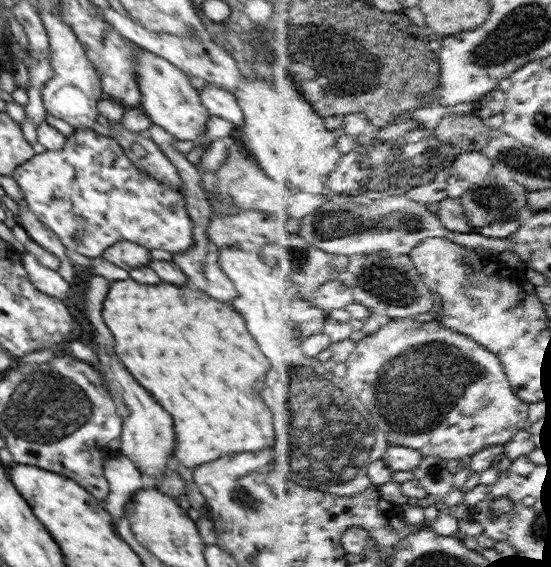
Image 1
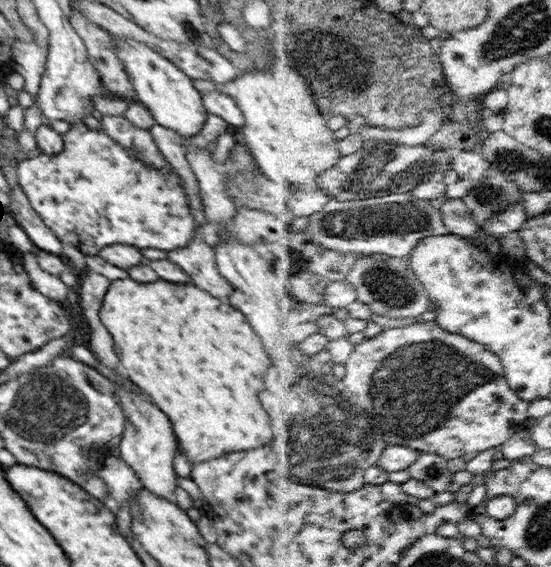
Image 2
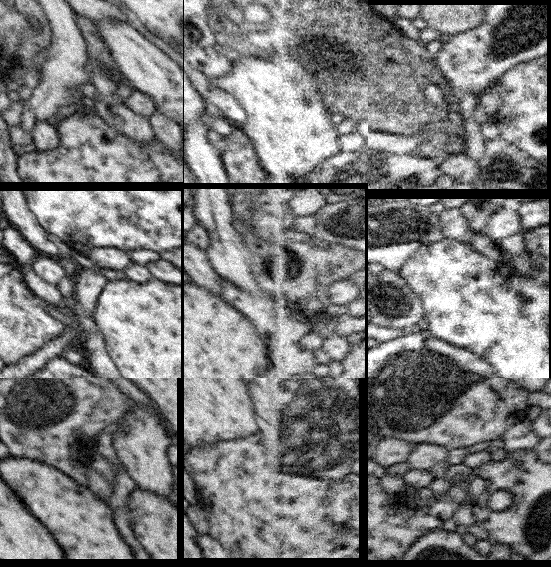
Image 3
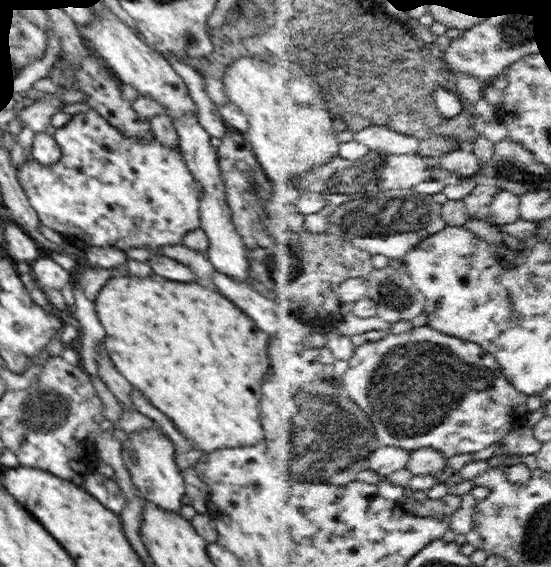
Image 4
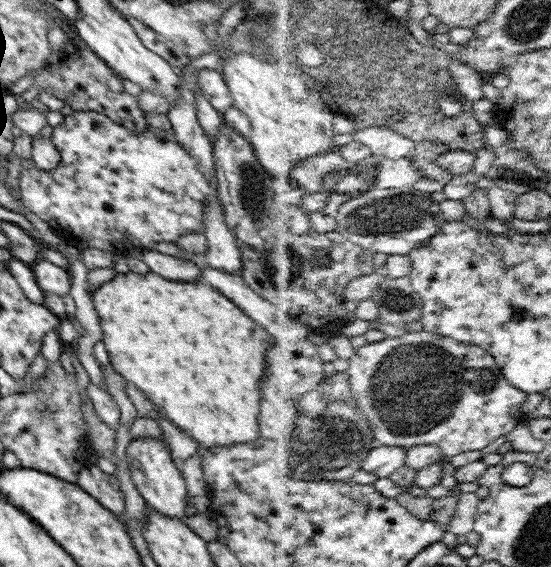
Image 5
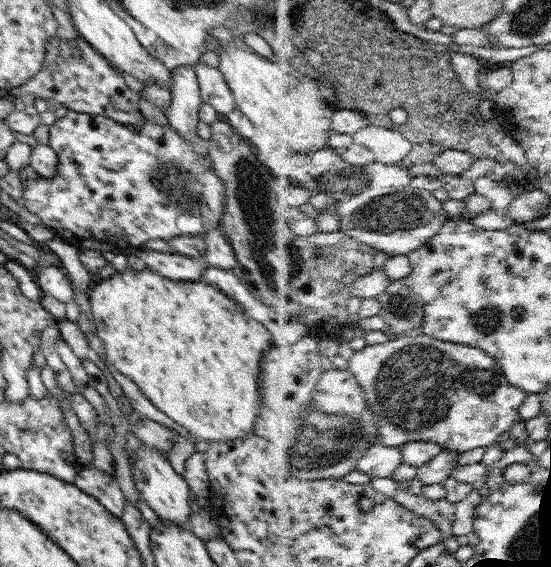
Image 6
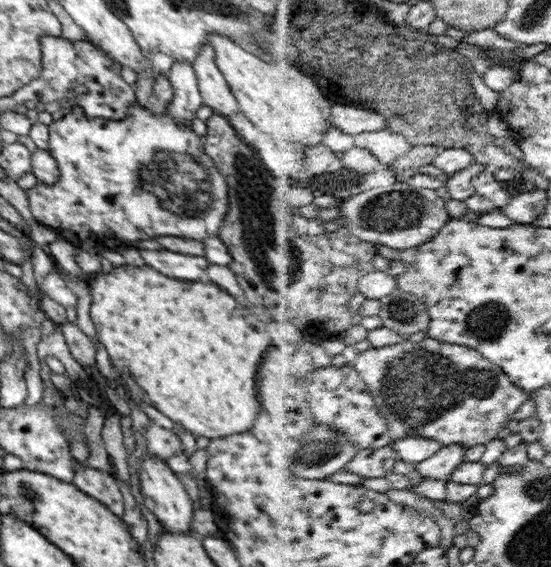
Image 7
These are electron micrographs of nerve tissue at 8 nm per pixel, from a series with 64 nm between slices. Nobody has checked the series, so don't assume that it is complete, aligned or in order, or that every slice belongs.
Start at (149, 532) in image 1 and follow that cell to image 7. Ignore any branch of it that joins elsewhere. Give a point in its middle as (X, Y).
(186, 566)

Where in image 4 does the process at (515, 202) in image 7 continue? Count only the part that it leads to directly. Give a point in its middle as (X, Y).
(537, 206)

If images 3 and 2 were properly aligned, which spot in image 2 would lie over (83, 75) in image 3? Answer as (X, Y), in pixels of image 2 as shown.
(85, 83)

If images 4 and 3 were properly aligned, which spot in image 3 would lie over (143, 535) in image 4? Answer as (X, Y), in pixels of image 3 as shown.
(135, 526)

